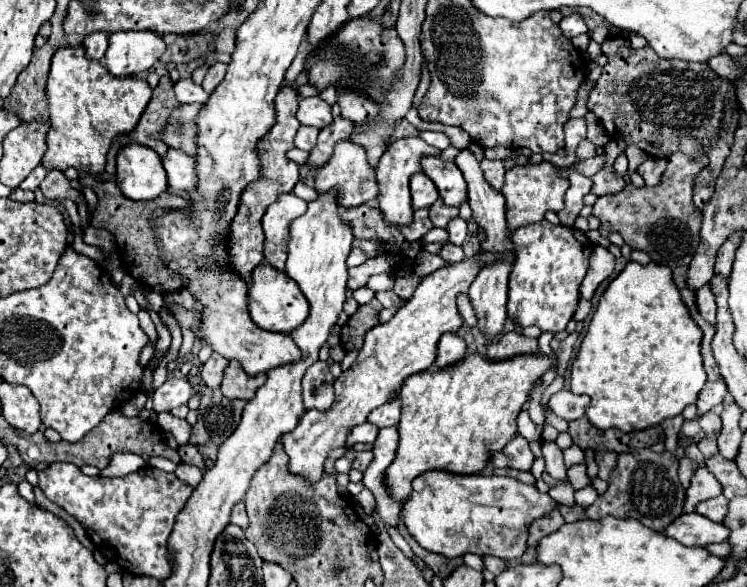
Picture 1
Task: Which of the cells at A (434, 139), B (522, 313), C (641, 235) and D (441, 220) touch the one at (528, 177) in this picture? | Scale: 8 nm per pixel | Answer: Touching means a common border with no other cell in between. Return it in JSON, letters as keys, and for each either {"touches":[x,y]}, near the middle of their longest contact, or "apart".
{"A":"apart","B":{"touches":[526,225]},"C":"apart","D":"apart"}

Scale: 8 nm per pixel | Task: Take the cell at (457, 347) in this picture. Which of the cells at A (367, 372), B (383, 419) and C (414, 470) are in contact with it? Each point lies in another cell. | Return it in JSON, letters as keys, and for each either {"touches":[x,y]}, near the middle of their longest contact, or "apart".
{"A":{"touches":[438,342]},"B":"apart","C":{"touches":[454,364]}}

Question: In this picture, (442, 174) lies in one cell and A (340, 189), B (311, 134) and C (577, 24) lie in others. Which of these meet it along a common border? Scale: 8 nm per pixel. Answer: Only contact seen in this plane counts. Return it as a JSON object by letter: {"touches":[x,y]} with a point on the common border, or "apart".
{"A":"apart","B":"apart","C":"apart"}

